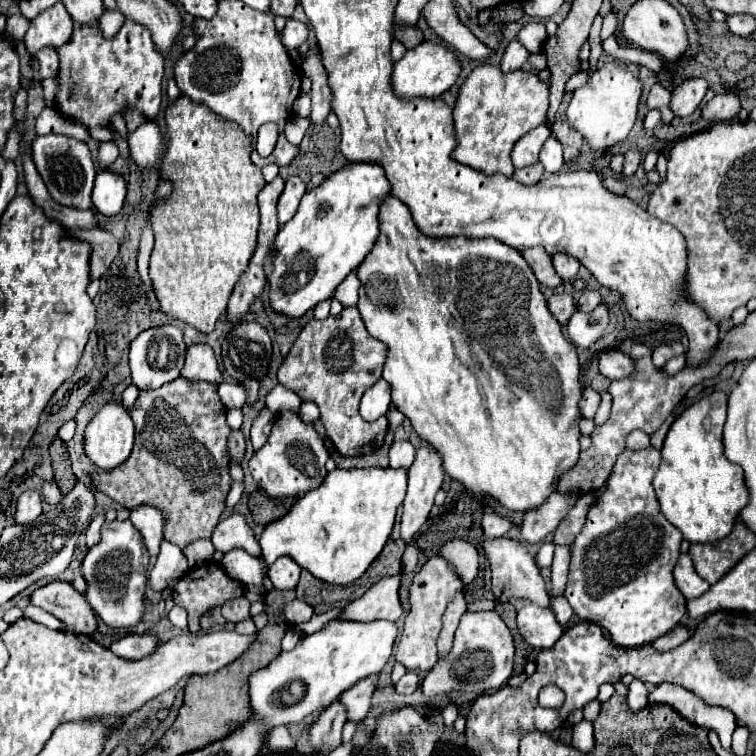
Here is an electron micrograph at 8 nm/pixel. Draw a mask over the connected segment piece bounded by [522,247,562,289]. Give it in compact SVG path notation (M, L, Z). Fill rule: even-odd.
M540 247L524 249L524 251L522 251L522 257L526 259L526 263L530 265L530 269L532 269L534 275L536 275L536 279L538 279L542 285L554 289L554 287L558 287L558 285L562 283L560 277L556 275L554 267L552 267L552 257L550 257L544 249L540 249Z

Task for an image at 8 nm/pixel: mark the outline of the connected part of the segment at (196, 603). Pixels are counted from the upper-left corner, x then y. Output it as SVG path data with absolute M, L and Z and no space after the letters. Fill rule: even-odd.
M208 563L198 569L188 571L174 585L174 605L180 605L188 611L188 629L190 633L200 631L200 617L206 615L212 607L224 605L228 599L244 595L244 585L230 579L218 563Z

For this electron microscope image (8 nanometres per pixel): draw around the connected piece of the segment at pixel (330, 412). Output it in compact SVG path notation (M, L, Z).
M348 307L338 317L326 317L322 321L312 319L304 325L278 369L278 381L304 401L316 403L326 435L336 451L346 457L356 457L382 447L386 437L386 417L368 423L358 413L364 391L382 377L386 355L386 345L368 335L358 309Z

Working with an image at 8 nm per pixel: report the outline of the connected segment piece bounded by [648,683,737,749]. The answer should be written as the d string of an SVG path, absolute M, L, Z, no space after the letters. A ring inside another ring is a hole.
M660 683L656 689L648 695L648 703L662 703L676 709L684 719L688 719L694 725L714 729L720 738L724 749L732 747L732 735L737 727L735 715L722 707L708 707L702 703L694 693L672 685L672 683Z

